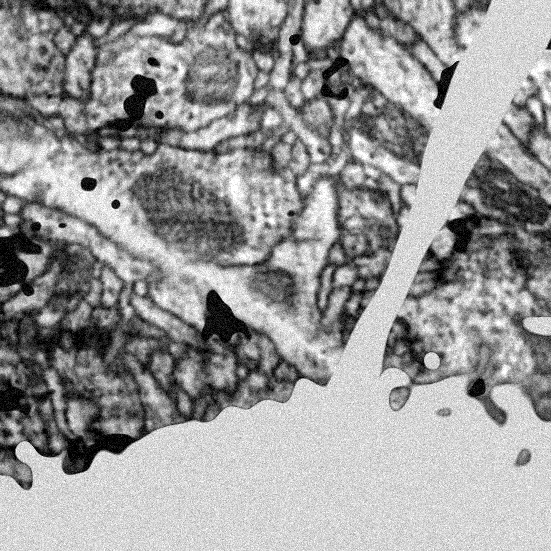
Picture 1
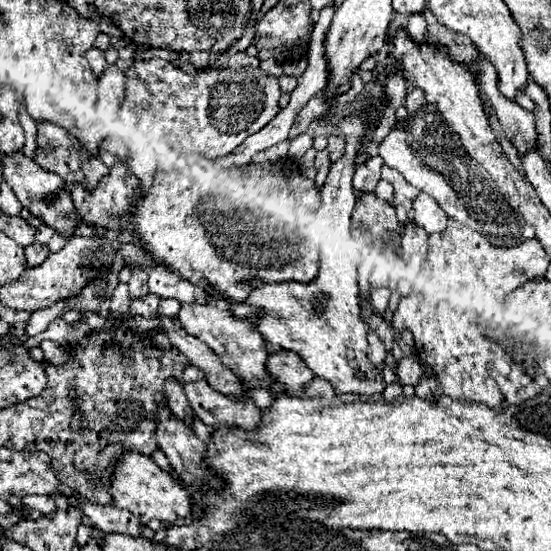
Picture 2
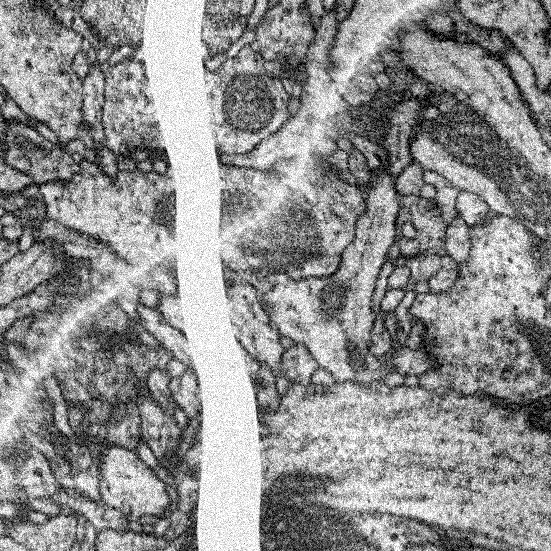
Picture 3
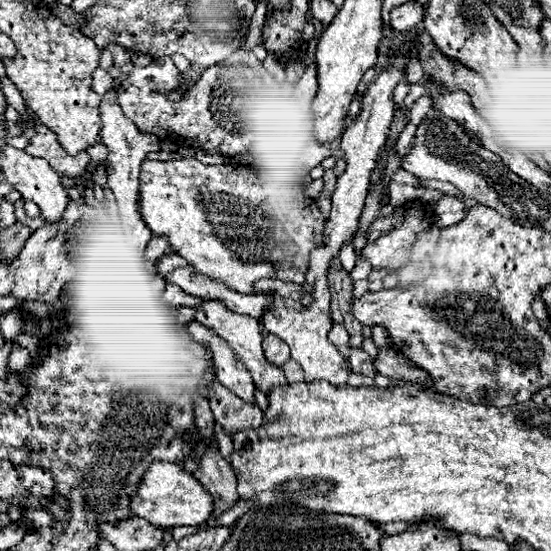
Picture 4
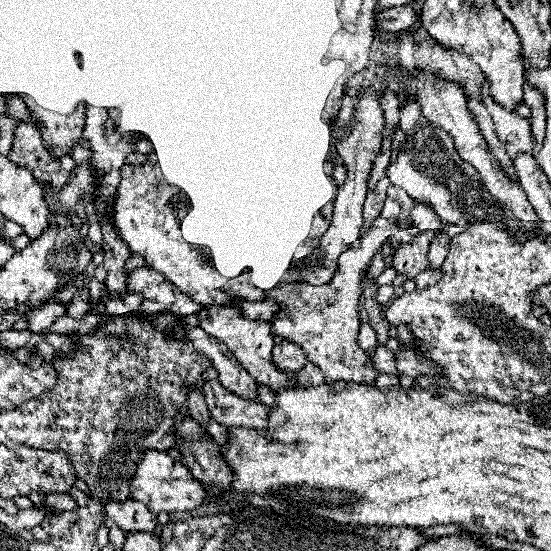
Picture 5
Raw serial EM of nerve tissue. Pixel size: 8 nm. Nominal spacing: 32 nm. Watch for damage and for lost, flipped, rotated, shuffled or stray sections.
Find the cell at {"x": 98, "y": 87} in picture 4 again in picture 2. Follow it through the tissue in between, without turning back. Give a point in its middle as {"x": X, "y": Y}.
{"x": 96, "y": 58}

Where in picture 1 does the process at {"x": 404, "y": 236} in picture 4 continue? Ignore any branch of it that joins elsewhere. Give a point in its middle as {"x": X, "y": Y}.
{"x": 372, "y": 266}

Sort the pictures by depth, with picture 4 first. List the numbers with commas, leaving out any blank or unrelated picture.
4, 5, 2, 3, 1

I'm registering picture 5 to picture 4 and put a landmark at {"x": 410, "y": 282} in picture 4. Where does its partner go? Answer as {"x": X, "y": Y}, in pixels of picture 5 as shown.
{"x": 426, "y": 285}

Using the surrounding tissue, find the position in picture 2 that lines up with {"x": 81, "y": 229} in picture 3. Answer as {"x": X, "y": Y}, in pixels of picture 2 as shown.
{"x": 111, "y": 229}

